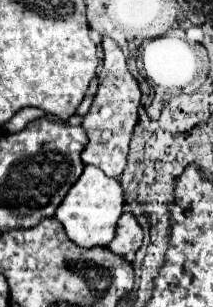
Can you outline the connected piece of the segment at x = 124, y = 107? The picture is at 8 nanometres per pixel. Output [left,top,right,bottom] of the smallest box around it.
[82,37,140,177]

